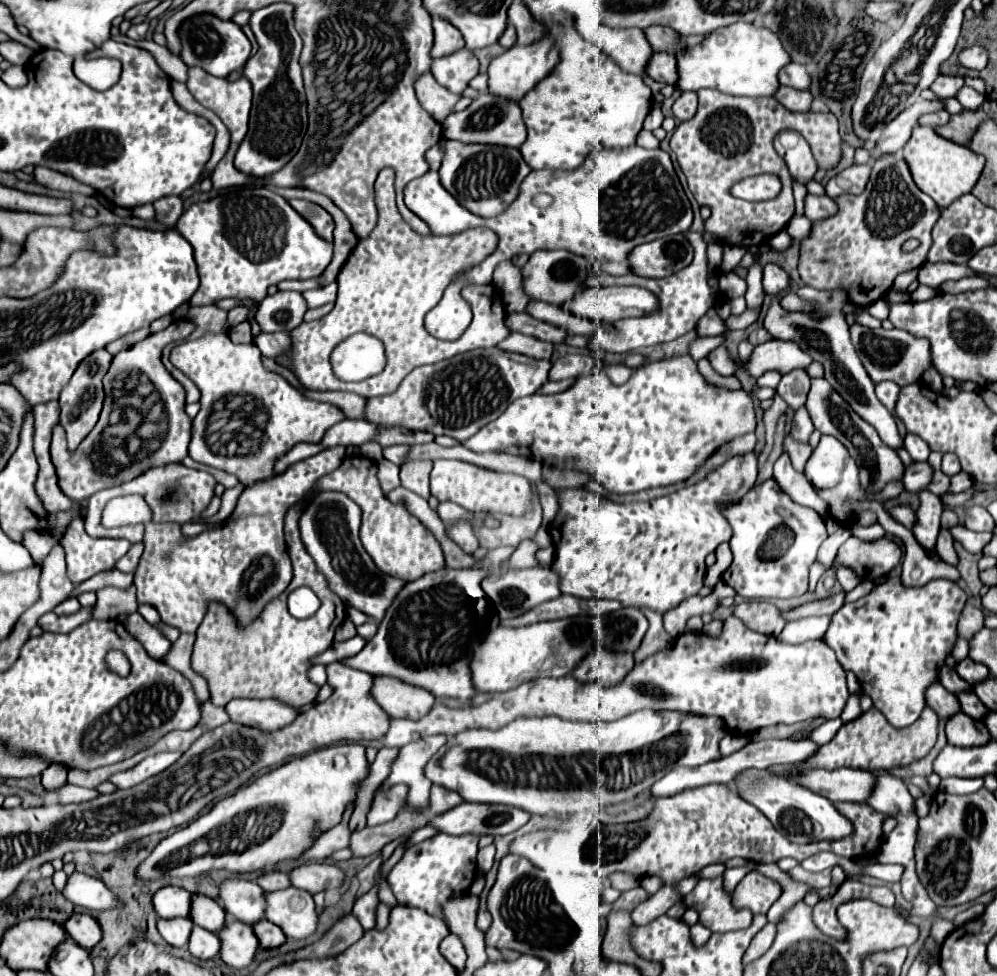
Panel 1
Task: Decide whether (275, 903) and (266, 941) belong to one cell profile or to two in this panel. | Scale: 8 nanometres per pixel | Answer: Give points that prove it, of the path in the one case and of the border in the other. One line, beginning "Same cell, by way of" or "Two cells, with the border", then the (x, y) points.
Two cells, with the border (264, 918), (274, 923), (274, 925), (280, 927), (280, 929), (284, 932), (284, 935), (287, 938)

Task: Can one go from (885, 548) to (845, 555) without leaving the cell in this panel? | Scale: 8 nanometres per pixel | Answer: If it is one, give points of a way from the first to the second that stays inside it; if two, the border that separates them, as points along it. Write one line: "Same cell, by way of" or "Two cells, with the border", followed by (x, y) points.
Same cell, by way of (865, 551)

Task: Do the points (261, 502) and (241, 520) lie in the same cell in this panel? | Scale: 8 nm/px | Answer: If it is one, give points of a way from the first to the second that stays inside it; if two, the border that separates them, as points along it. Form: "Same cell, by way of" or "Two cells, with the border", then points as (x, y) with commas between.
Same cell, by way of (251, 511)

